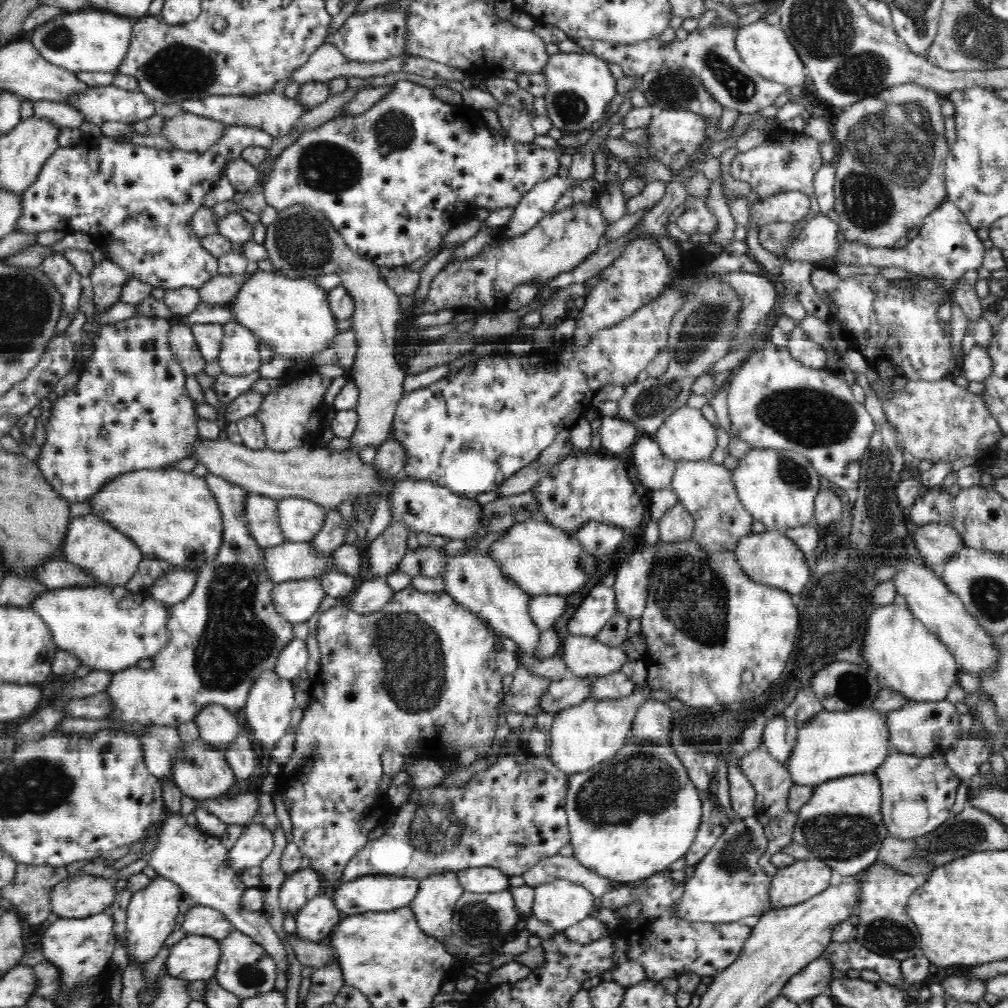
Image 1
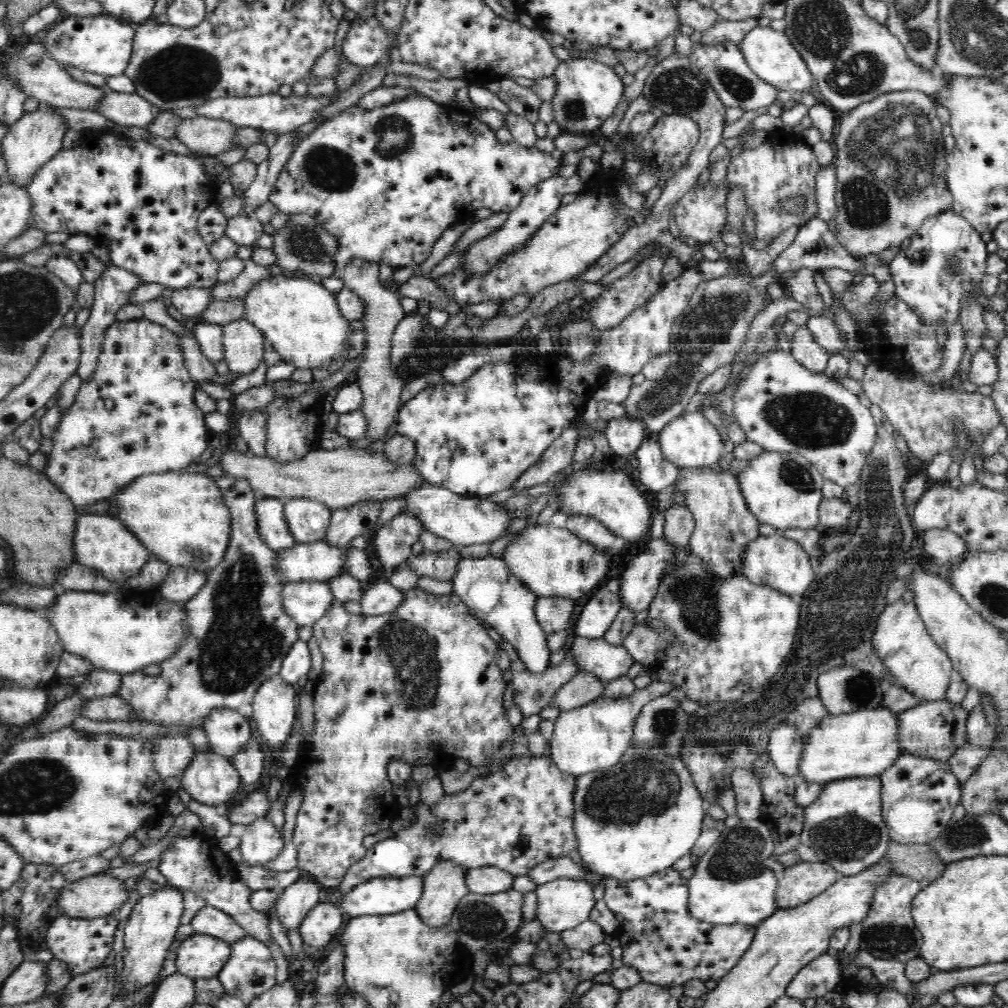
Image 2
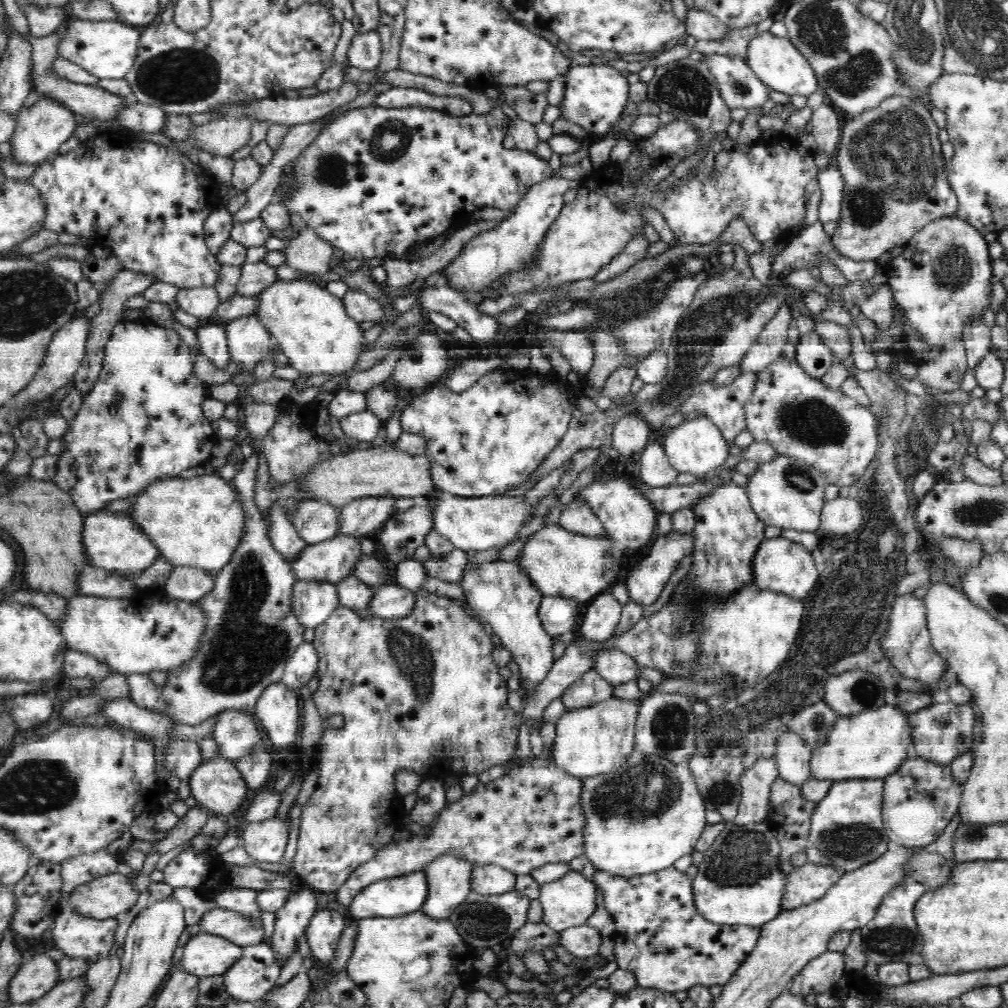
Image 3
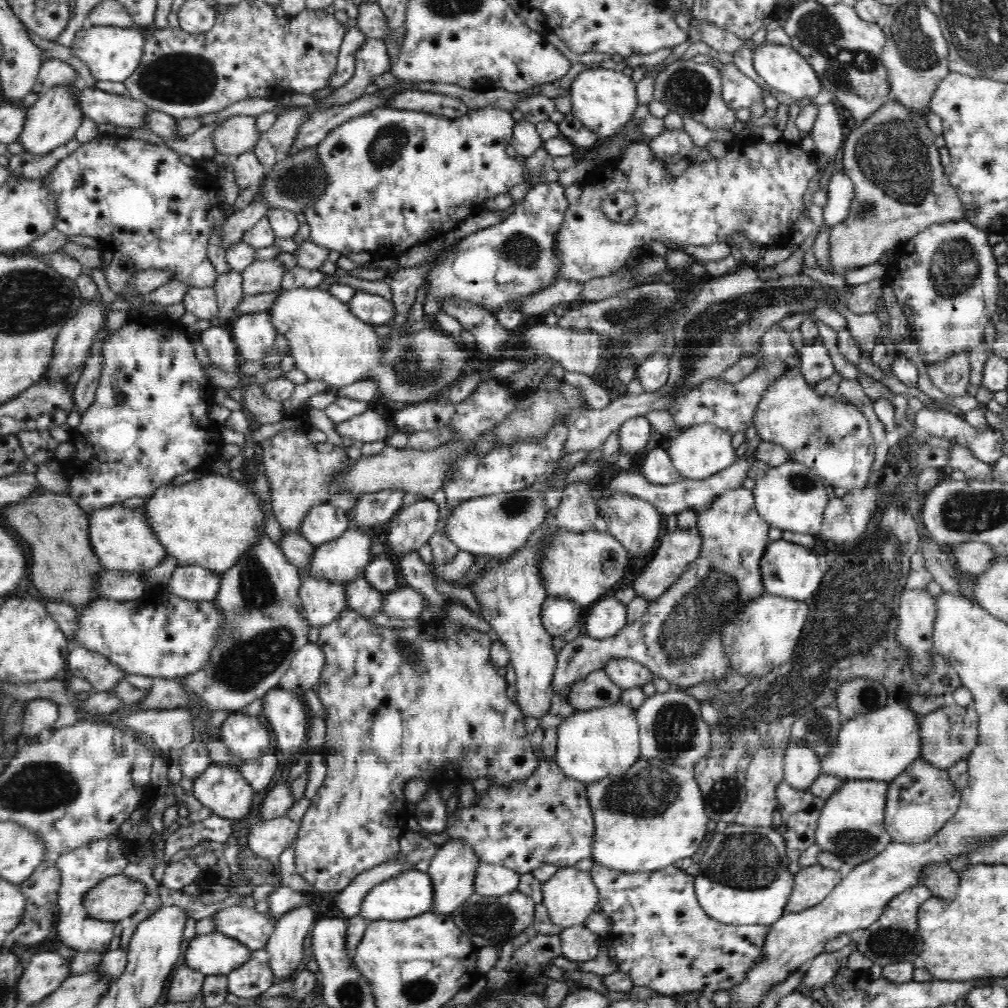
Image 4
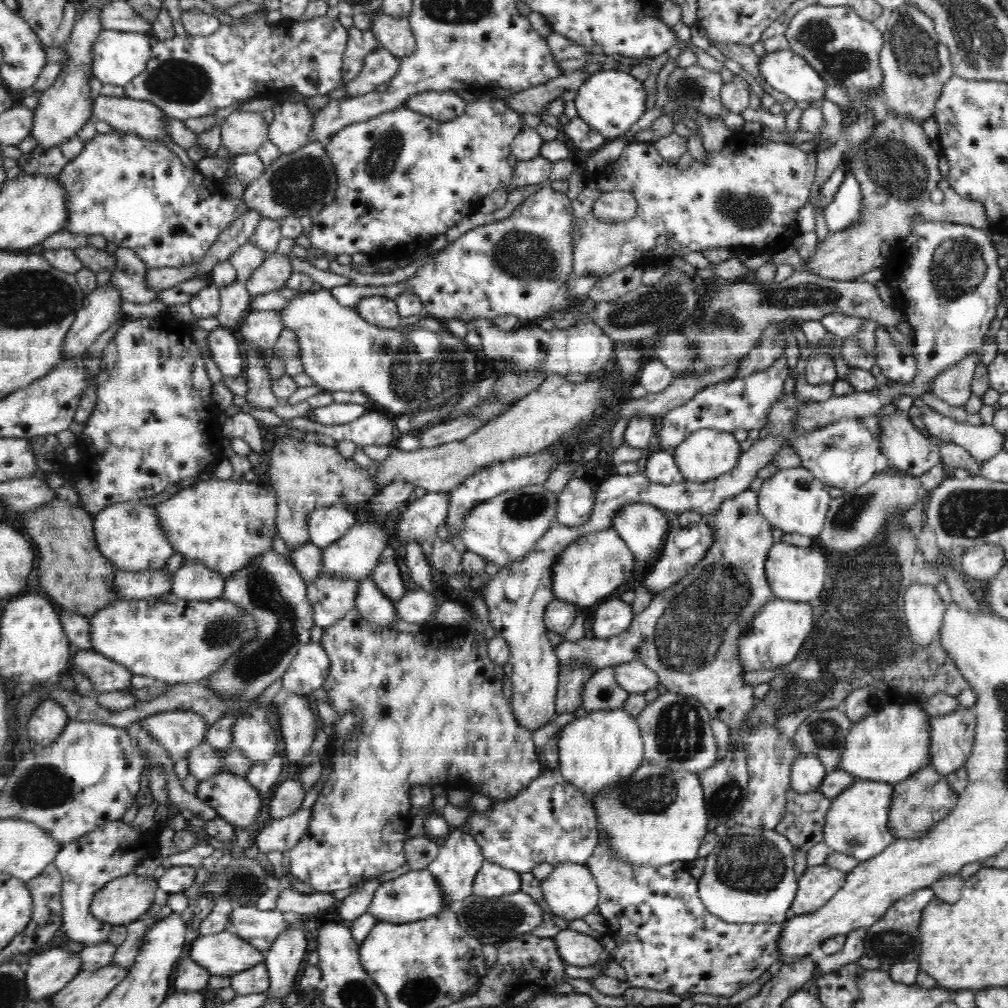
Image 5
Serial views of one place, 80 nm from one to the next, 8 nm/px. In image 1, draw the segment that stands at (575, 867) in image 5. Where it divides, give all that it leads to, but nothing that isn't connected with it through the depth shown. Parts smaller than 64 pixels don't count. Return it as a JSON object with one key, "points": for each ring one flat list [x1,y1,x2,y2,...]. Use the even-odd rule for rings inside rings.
{"points":[[558,879,534,887,531,914,558,932,591,916,597,899,582,884]]}

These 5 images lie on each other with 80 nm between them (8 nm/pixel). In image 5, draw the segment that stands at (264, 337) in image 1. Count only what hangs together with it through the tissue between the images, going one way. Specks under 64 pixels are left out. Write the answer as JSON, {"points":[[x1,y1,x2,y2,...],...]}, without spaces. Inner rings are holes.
{"points":[[331,289,302,291,279,311,285,328,290,328,300,348,303,372,320,390,360,390,394,414,428,410,454,396,463,396,478,382,476,356,464,339,446,330,412,330,404,334,395,328,378,328,362,319,355,308,341,306]]}

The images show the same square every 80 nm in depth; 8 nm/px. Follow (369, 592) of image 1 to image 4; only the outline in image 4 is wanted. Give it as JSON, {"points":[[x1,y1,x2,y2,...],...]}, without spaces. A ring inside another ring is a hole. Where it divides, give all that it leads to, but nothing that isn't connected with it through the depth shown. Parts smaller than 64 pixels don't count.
{"points":[[401,587,383,594,381,612,388,618,418,620,426,610,425,595,410,587]]}

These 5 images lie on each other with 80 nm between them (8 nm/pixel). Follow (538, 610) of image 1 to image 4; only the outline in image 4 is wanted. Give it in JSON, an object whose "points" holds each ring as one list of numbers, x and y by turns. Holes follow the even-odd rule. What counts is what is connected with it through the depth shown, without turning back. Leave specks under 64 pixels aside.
{"points":[[548,596,541,610,541,619,545,629,553,637,563,636,582,619,582,607,568,599]]}

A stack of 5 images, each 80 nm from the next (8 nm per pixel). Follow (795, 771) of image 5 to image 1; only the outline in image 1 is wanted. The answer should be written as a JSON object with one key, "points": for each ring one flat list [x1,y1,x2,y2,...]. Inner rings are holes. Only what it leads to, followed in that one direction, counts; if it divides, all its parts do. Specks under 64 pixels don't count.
{"points":[[782,715,774,716,764,728,762,748,766,748,778,763,785,766,796,744,798,730,796,722]]}

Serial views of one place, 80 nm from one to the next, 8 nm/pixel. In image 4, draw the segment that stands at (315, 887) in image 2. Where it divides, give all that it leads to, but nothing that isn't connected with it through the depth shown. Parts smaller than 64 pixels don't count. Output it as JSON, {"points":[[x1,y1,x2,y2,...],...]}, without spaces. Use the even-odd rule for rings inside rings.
{"points":[[310,903,291,908,278,917,266,946,276,980,291,976,298,968,304,952,302,943,315,923,314,918]]}

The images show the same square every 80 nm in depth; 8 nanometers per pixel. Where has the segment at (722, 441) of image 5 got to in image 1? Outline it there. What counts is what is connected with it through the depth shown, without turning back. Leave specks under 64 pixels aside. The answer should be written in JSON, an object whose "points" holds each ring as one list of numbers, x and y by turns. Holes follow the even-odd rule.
{"points":[[681,406,653,434,663,454,678,461,705,461,712,459,715,450,715,427,698,408]]}

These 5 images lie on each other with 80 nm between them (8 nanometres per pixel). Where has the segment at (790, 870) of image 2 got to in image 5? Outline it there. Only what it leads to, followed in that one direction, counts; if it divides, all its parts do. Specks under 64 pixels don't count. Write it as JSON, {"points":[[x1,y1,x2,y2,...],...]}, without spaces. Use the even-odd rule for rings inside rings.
{"points":[[808,867,799,875,798,888,788,916,813,913,822,908,840,890,847,873,834,867]]}

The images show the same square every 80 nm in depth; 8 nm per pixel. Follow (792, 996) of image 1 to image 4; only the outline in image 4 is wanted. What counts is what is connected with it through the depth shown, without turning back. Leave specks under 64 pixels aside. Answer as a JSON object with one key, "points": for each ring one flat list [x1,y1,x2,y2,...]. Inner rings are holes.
{"points":[[852,940,848,946,844,946,842,950,830,953,822,953,815,956,810,964,810,968,805,972,804,981,801,982,799,988,824,988,826,984,832,982,832,978,836,973,847,966,848,956,853,949,858,948,857,942]]}

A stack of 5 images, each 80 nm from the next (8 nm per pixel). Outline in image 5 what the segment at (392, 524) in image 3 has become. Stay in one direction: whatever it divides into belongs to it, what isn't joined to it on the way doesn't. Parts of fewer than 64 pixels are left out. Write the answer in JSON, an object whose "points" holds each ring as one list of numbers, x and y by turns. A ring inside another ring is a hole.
{"points":[[449,491,442,492,420,492,419,497,412,503,406,504,397,527,397,539,391,539,393,545,401,548,410,542,422,543,430,536,436,536,436,528,445,522,447,512,449,511]]}

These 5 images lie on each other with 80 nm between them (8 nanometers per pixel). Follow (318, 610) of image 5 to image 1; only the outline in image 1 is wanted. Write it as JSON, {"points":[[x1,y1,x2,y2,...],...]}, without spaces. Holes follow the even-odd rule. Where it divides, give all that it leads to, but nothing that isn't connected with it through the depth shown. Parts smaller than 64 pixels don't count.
{"points":[[316,577,275,583,272,590,276,612,293,625,312,618,325,596,326,593]]}

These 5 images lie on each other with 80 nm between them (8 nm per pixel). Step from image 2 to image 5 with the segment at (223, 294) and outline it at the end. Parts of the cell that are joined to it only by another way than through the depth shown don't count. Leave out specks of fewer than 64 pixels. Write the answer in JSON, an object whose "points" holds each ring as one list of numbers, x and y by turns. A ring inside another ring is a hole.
{"points":[[271,252,246,280,247,291,251,296,258,296,282,288,292,272,288,256]]}

